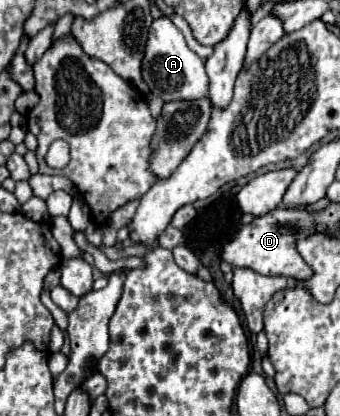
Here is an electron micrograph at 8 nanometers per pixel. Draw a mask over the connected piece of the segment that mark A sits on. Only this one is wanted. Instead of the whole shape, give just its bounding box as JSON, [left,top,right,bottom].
[142,17,208,101]

